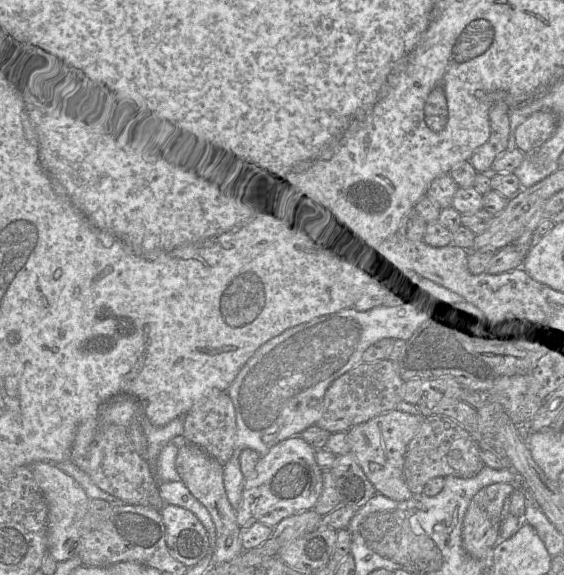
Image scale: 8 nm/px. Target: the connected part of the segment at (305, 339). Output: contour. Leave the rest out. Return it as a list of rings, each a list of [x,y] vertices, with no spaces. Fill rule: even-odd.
[[[422,280],[421,285],[398,304],[379,305],[366,311],[358,311],[354,307],[342,309],[289,328],[263,344],[241,368],[227,390],[236,413],[235,450],[223,470],[224,488],[232,507],[237,510],[240,506],[245,483],[240,469],[242,450],[250,448],[259,455],[265,455],[279,442],[300,435],[305,429],[316,425],[323,413],[324,396],[329,386],[363,362],[363,353],[369,346],[384,338],[407,341],[420,323],[431,314],[463,301],[459,295]]]

